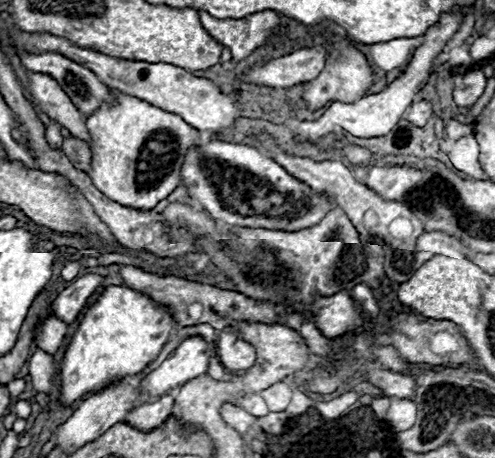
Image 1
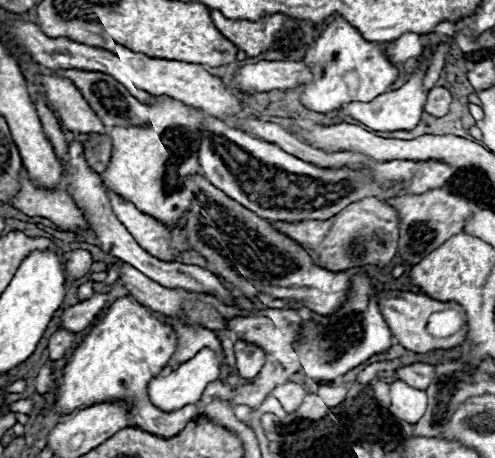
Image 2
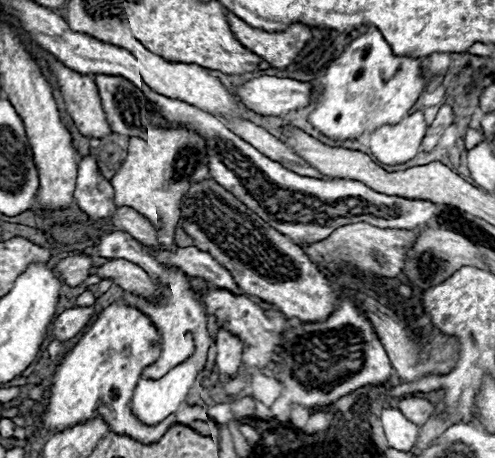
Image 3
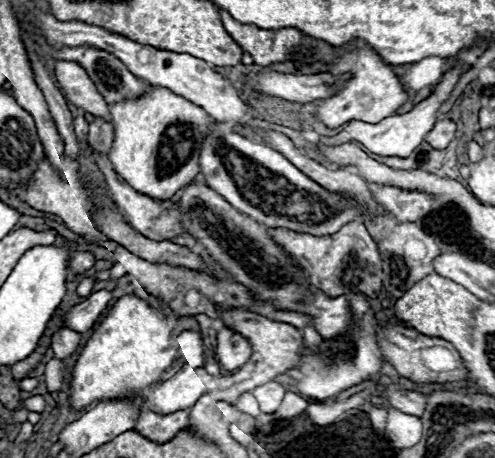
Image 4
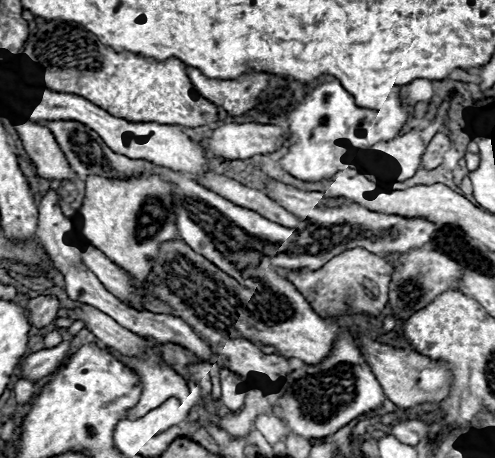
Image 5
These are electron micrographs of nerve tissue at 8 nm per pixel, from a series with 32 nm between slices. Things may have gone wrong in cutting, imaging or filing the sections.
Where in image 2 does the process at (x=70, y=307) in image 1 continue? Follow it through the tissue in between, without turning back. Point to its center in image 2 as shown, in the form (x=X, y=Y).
(x=81, y=316)

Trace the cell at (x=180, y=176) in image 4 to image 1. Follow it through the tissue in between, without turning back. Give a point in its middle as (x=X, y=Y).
(x=137, y=155)

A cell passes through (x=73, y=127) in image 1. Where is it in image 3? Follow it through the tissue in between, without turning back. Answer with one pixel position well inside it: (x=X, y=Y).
(x=81, y=94)

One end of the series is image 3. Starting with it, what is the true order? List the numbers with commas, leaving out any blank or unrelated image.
3, 5, 2, 4, 1

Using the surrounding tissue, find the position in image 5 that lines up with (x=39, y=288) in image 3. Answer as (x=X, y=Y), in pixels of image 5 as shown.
(x=4, y=329)

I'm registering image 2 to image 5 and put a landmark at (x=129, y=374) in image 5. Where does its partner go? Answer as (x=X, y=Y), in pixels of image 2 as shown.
(x=160, y=329)

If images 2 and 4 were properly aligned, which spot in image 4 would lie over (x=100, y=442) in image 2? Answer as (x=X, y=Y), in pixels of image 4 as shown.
(x=101, y=444)

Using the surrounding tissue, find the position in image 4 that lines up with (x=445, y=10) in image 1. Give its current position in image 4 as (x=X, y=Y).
(x=479, y=30)

